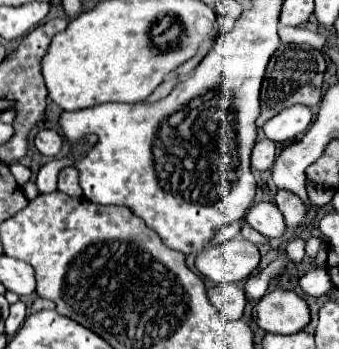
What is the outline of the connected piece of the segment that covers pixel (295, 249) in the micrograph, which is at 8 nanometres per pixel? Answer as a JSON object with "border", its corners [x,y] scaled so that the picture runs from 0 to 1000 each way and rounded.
{"border":[[[867,685],[844,702],[844,731],[861,754],[885,754],[897,742],[897,685]]]}

